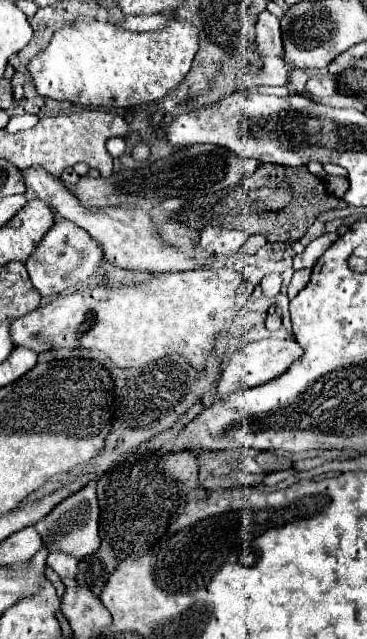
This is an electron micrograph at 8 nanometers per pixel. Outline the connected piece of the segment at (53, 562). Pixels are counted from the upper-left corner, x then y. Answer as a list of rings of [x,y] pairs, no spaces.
[[[54,552],[48,556],[48,566],[56,570],[62,578],[74,578],[78,572],[78,560],[60,552]]]

